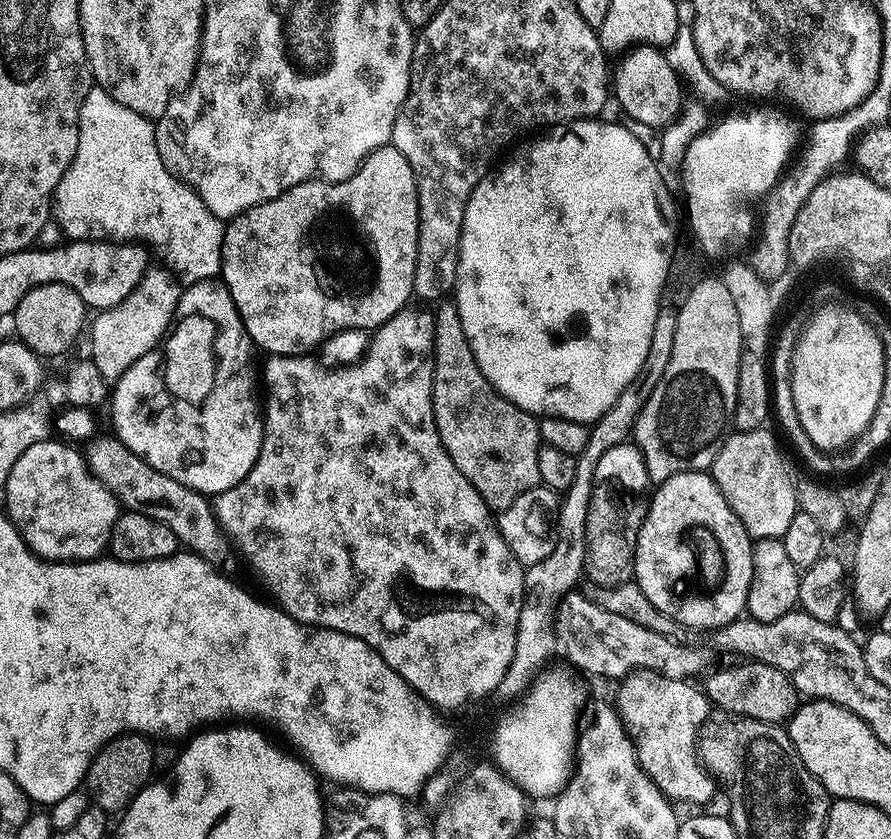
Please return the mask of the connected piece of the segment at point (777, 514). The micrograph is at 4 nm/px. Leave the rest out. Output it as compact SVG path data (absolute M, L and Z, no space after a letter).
M767 427L755 428L749 432L733 431L722 446L722 450L718 450L718 458L714 458L710 469L712 480L718 486L718 490L722 490L730 510L738 514L742 526L753 541L783 538L786 529L790 527L790 518L794 518L794 514L798 511L793 473L788 473L788 468L784 465L784 456L780 453L780 444L768 431Z

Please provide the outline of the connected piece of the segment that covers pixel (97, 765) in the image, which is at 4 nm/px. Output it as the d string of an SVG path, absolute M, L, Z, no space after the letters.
M128 732L100 747L100 752L88 767L86 791L95 807L109 814L123 813L132 799L147 788L154 776L153 741L138 732Z

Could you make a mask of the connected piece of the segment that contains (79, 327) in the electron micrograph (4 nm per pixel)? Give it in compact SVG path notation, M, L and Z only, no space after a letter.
M47 284L38 286L18 302L14 313L16 320L15 335L30 350L34 350L37 356L49 358L48 356L60 356L63 352L68 352L76 344L76 339L80 336L80 331L85 331L84 312L86 305L82 298L70 286L61 284Z

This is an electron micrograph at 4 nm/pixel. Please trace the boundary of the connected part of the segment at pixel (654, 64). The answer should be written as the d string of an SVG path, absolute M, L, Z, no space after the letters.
M641 44L619 57L620 65L614 68L614 100L632 120L648 128L663 130L680 115L681 81L678 73L670 66L667 55L659 47Z

